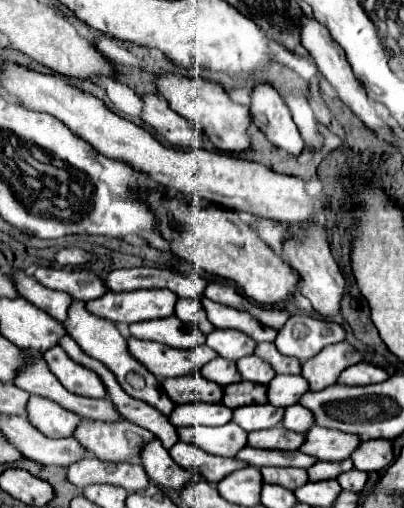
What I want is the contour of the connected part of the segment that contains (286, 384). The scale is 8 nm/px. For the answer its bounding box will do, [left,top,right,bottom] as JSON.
[267,376,309,408]

